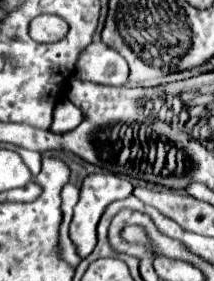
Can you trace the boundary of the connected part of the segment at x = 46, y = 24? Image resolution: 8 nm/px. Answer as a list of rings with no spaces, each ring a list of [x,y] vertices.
[[[37,16],[31,22],[31,38],[35,42],[59,42],[65,38],[69,26],[59,16]]]

